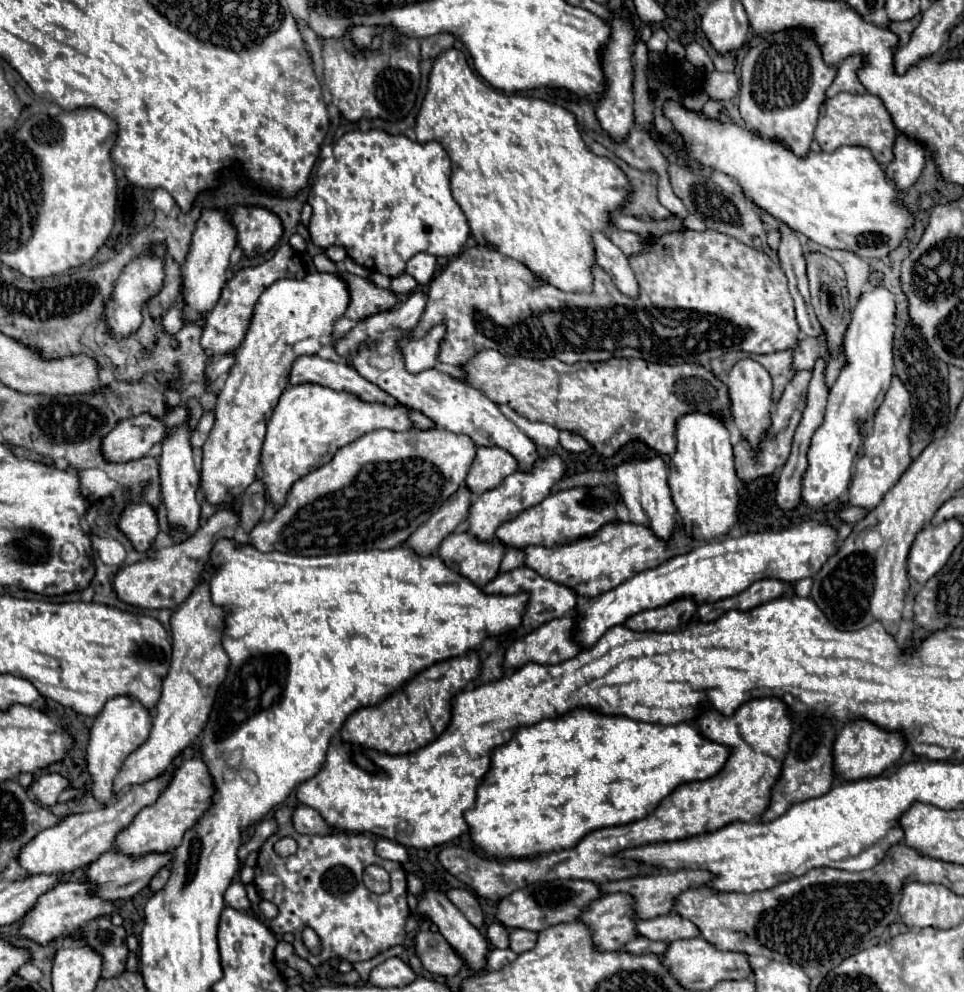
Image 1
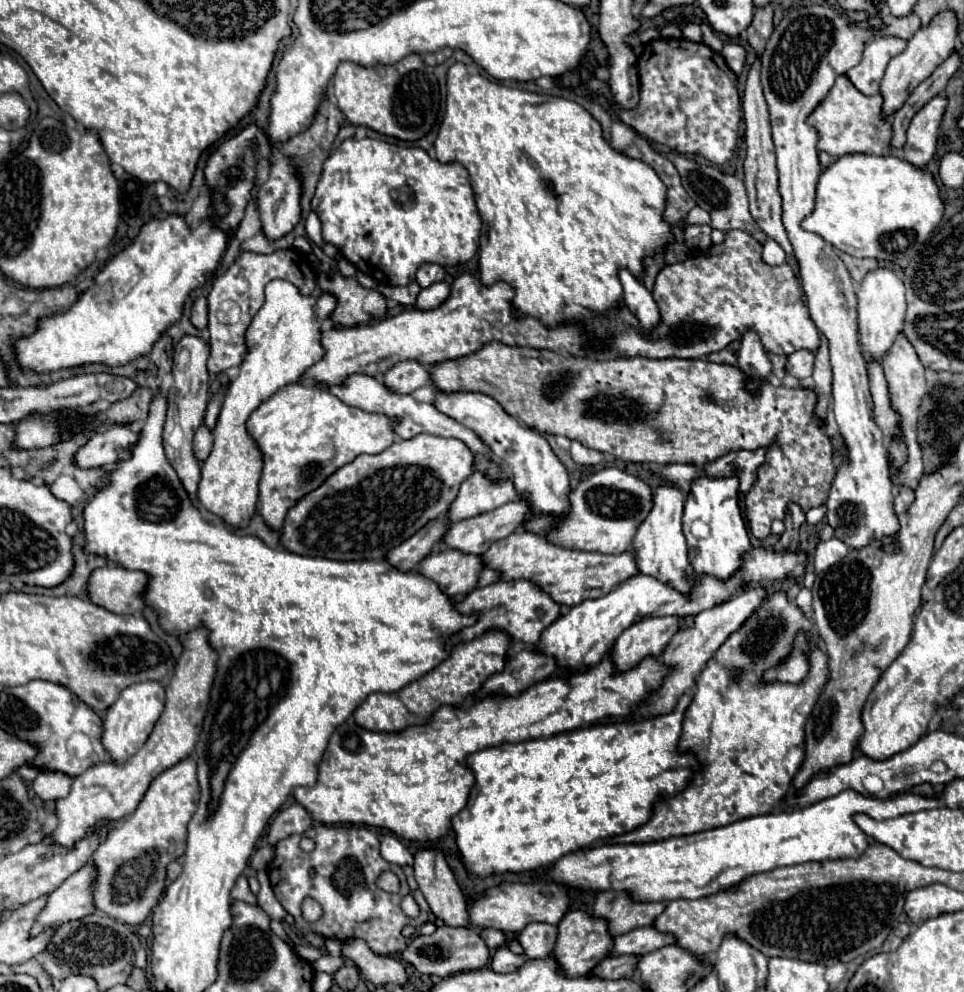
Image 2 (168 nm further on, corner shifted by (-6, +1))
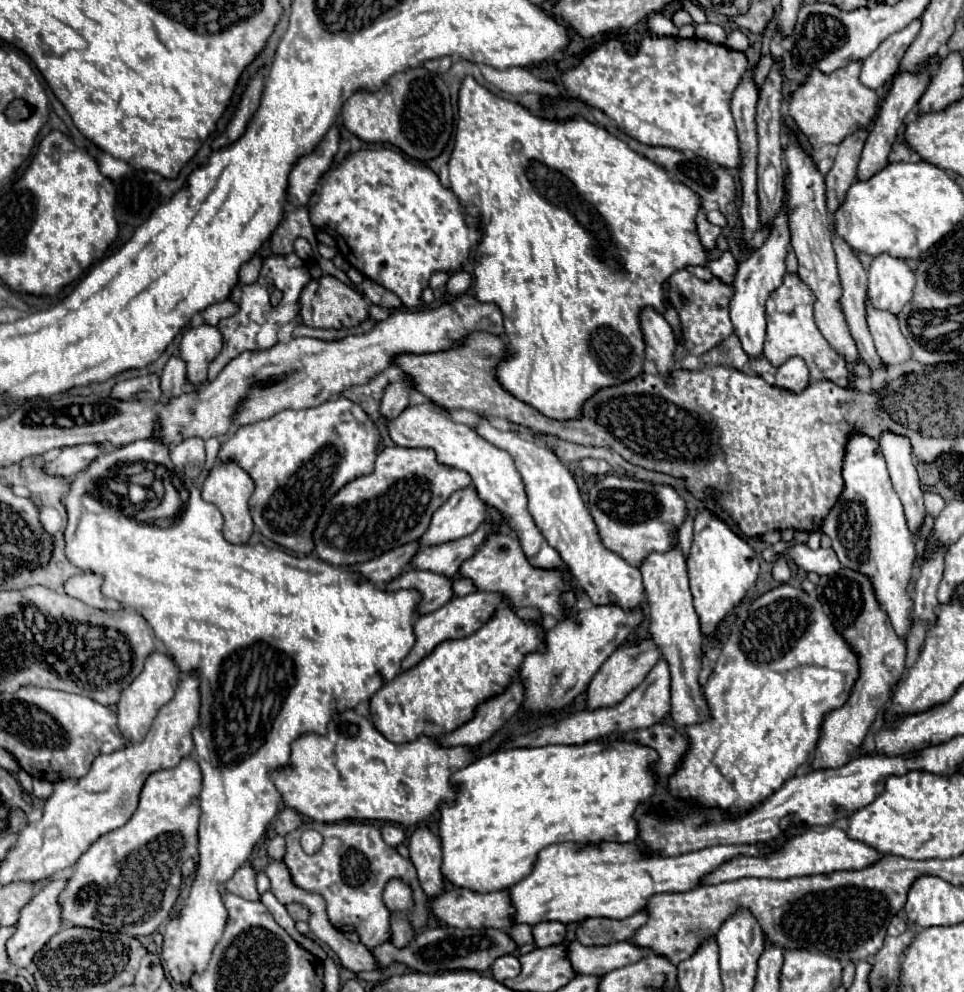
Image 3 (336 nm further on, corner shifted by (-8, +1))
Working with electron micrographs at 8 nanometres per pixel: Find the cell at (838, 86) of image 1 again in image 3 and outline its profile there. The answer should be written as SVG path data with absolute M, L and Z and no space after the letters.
M911 21L905 29L889 35L865 61L861 67L859 81L869 89L883 89L883 85L895 75L899 61L903 59L905 51L911 47L915 37L919 35L921 21Z

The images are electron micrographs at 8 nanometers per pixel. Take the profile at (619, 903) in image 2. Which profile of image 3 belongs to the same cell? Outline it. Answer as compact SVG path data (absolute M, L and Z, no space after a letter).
M639 911L627 919L607 919L607 917L591 917L585 919L577 929L577 941L583 945L607 945L619 943L623 939L631 939L635 931L647 923L649 913Z

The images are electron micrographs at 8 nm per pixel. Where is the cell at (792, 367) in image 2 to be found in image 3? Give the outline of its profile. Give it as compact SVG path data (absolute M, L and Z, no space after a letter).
M789 357L779 369L777 369L777 387L785 387L791 391L801 391L809 385L809 367L801 357Z

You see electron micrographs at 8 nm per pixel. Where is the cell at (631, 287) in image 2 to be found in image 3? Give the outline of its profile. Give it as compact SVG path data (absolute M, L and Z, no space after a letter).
M653 307L641 309L639 323L641 323L643 339L645 339L645 357L657 363L657 371L661 375L667 375L675 367L673 363L675 335L673 335L671 325Z

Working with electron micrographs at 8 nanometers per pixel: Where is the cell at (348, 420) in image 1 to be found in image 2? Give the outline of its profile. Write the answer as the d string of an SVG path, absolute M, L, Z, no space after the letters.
M293 383L261 403L245 423L263 455L257 509L265 525L273 531L283 527L285 515L297 499L315 491L357 455L377 455L395 443L393 423L385 415L375 415L351 407L321 387Z

